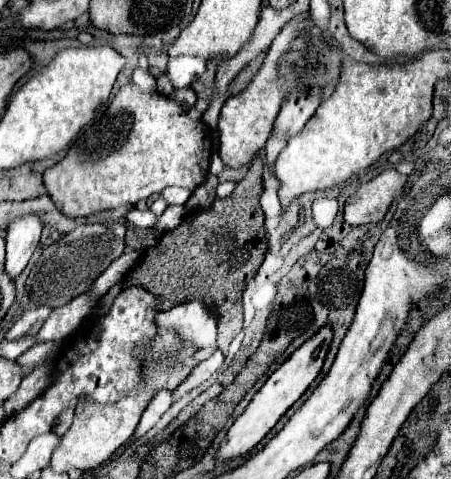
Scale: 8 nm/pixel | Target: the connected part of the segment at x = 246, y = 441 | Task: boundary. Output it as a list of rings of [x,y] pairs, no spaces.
[[[326,325],[322,327],[314,337],[310,337],[308,341],[304,341],[304,345],[300,345],[264,383],[264,387],[252,397],[252,401],[248,403],[248,407],[244,409],[244,413],[234,421],[234,425],[228,429],[220,451],[218,451],[218,461],[228,461],[234,459],[238,455],[246,455],[248,451],[252,451],[264,437],[266,433],[278,423],[278,419],[304,395],[304,391],[310,387],[310,383],[318,377],[328,347],[332,343],[332,327]]]

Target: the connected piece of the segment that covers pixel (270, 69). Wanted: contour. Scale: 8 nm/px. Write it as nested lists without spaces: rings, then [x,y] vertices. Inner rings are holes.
[[[266,61],[264,67],[258,71],[258,75],[250,81],[250,85],[242,93],[230,97],[220,111],[220,119],[218,119],[220,149],[218,151],[226,167],[238,169],[250,163],[252,157],[266,145],[282,101],[284,101],[284,93],[276,85],[276,61]]]

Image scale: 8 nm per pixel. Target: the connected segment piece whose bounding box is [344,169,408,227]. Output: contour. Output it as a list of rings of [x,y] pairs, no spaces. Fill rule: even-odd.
[[[386,169],[366,185],[358,187],[354,195],[348,197],[344,207],[344,221],[352,227],[382,221],[392,201],[402,193],[408,177],[396,169]]]

